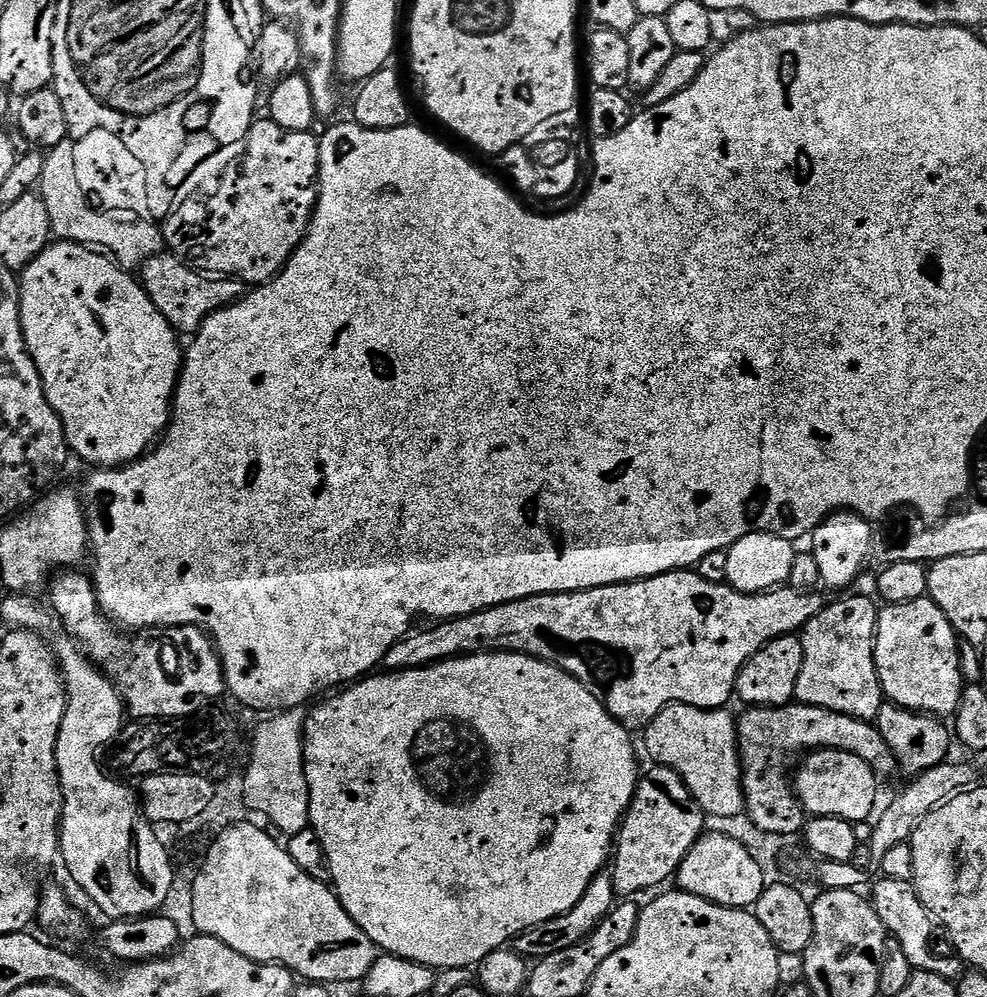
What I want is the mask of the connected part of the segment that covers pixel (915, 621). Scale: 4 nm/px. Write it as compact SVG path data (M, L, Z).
M933 600L881 607L876 617L876 669L885 697L910 712L955 717L966 687L959 666L959 646L956 631Z

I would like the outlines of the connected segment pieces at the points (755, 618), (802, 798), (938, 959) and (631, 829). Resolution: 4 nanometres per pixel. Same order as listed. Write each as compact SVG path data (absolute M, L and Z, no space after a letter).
M681 570L667 572L661 576L651 576L648 580L633 580L631 584L611 584L601 588L587 588L584 592L551 592L545 596L531 596L514 602L506 602L502 606L487 608L469 616L457 616L454 620L442 620L433 623L431 625L433 628L424 628L421 632L419 630L409 632L403 640L398 641L385 654L382 664L388 670L403 670L406 668L424 668L427 664L439 664L441 660L455 660L457 656L474 656L478 652L521 652L527 656L550 662L566 674L578 678L578 682L582 682L582 686L586 686L586 690L590 690L590 694L594 694L594 698L598 698L598 702L602 702L602 706L606 706L606 710L619 724L624 725L629 730L635 730L635 728L643 730L668 704L689 704L699 708L725 707L729 703L727 700L733 699L736 679L744 663L774 638L799 633L810 618L814 618L822 611L825 603L825 597L820 597L820 594L799 592L787 586L773 588L771 592L746 594L734 590L727 582L723 584L706 582L706 578L699 576L695 570Z
M833 748L813 751L803 757L804 765L794 772L796 799L809 817L833 816L843 820L867 821L877 811L876 783L878 777L872 765L862 762L849 752L836 752Z
M880 878L880 881L876 885L874 884L871 885L872 892L870 891L874 910L878 914L878 918L882 918L882 926L888 931L889 937L905 952L912 968L921 972L942 974L942 978L955 981L961 975L961 961L952 954L939 956L932 949L934 921L929 916L924 903L921 902L915 887L907 880L889 880L887 878Z
M652 766L636 783L636 796L628 813L620 821L614 841L614 855L610 860L610 875L617 897L636 898L639 892L648 892L659 884L671 881L682 866L682 858L705 835L706 817L694 802L690 790L674 774L674 770Z

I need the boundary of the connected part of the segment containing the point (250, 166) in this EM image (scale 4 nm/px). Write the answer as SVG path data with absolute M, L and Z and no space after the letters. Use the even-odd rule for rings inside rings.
M270 118L263 119L257 119L249 130L250 147L244 172L228 176L224 192L212 204L188 204L188 208L180 208L164 232L167 251L189 268L220 278L242 280L248 286L266 284L280 273L308 230L309 206L315 205L318 195L317 185L308 184L307 170L280 165L280 156L296 164L300 152L304 152L304 160L312 170L319 169L319 139L312 132L282 130ZM232 196L240 196L236 208L232 208ZM263 200L272 200L268 212L260 205Z

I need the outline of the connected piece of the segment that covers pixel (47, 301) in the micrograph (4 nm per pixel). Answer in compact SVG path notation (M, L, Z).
M68 240L49 243L48 247L34 258L19 273L20 282L20 317L22 318L22 330L24 341L28 347L28 353L32 355L32 361L36 364L38 374L42 378L42 386L50 406L58 414L58 418L64 427L64 437L68 443L73 457L81 456L88 464L96 464L97 469L118 468L125 464L133 464L140 459L159 441L164 435L164 430L172 419L172 405L176 395L176 381L180 379L182 367L182 344L178 339L178 333L172 327L172 323L162 315L158 306L150 302L144 285L131 271L125 270L109 258L105 253L88 247L86 244L71 244Z

